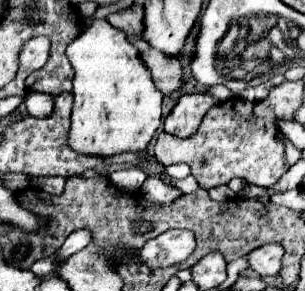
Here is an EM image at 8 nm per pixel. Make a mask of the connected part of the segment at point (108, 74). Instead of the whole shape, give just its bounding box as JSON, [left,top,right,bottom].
[66,18,162,158]

